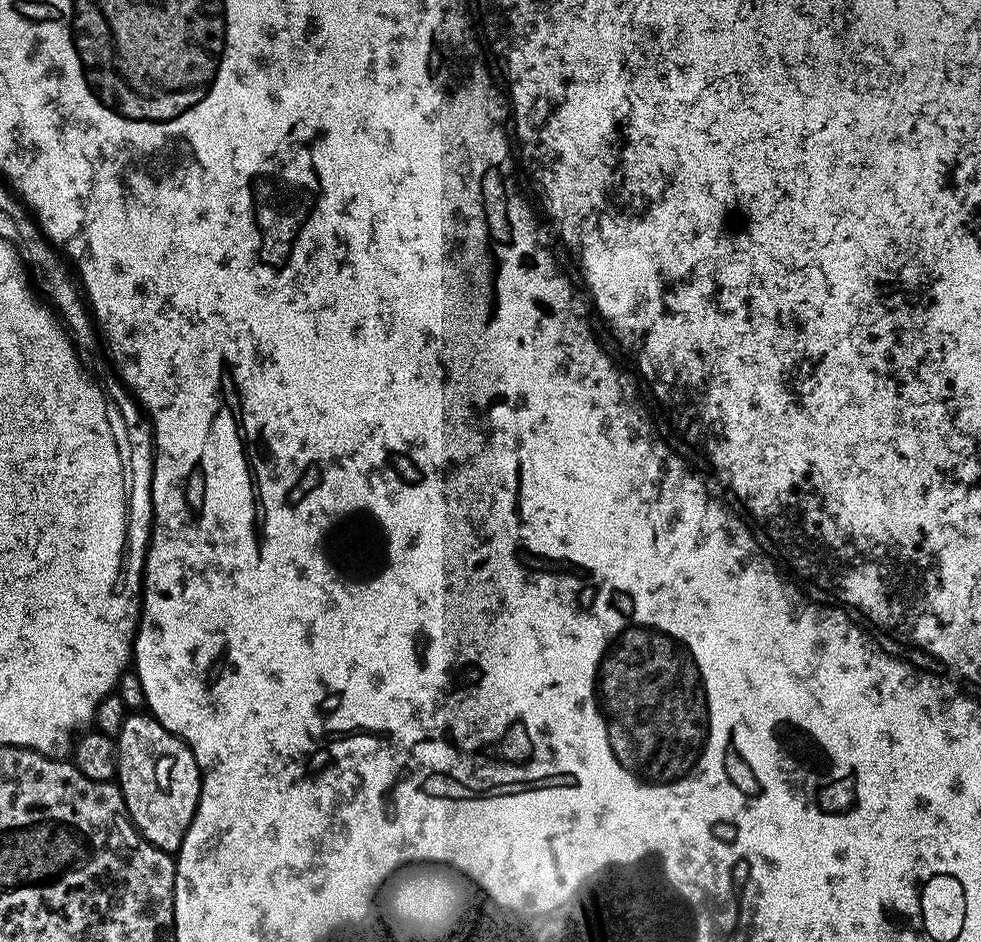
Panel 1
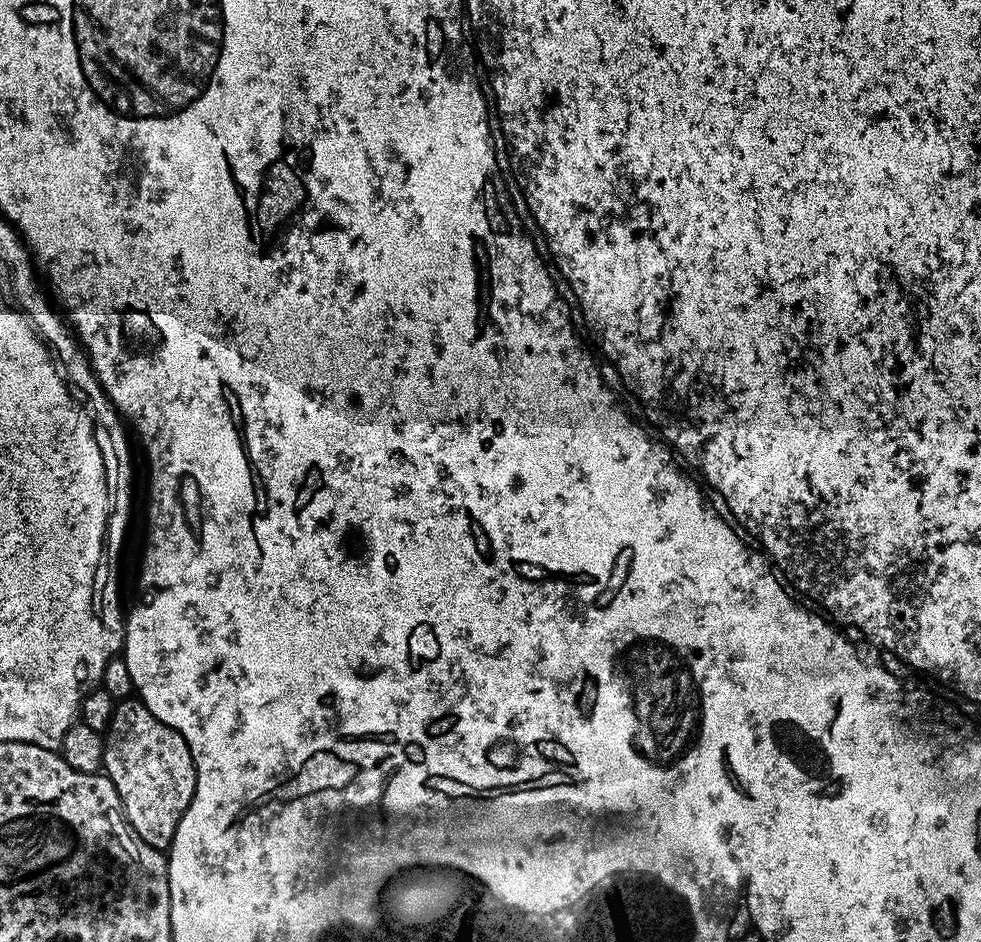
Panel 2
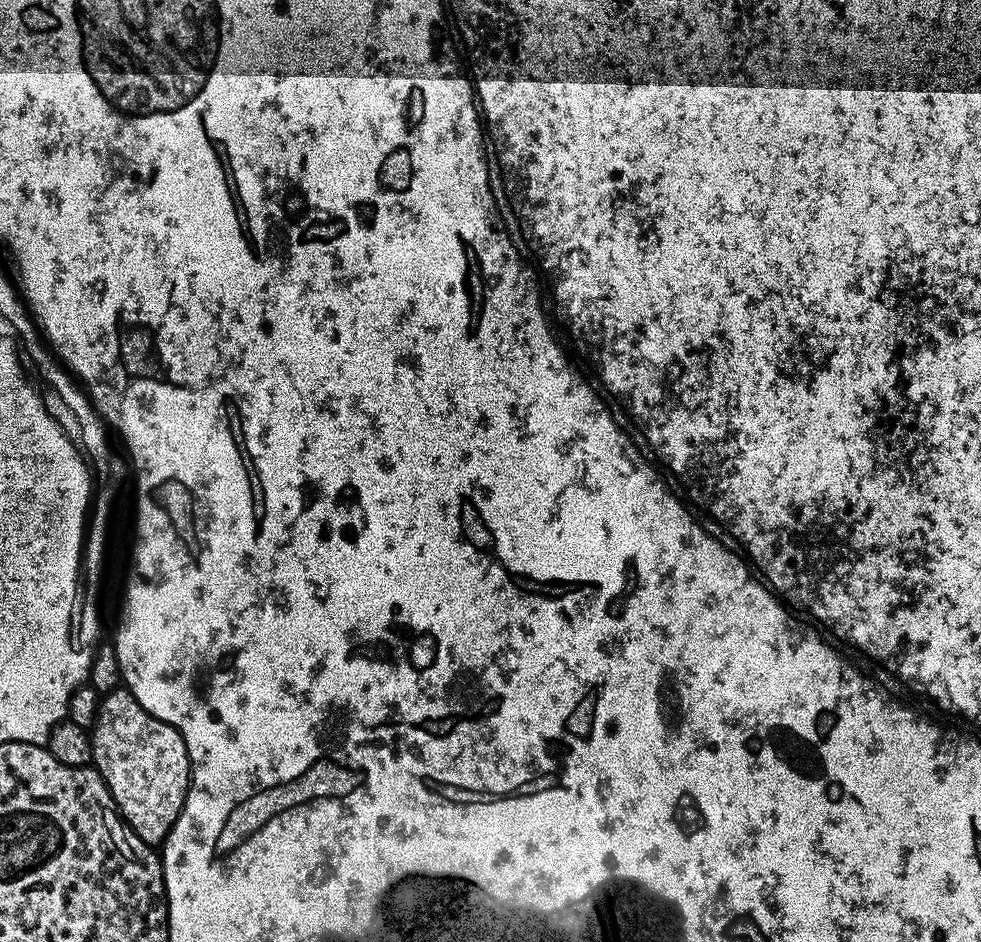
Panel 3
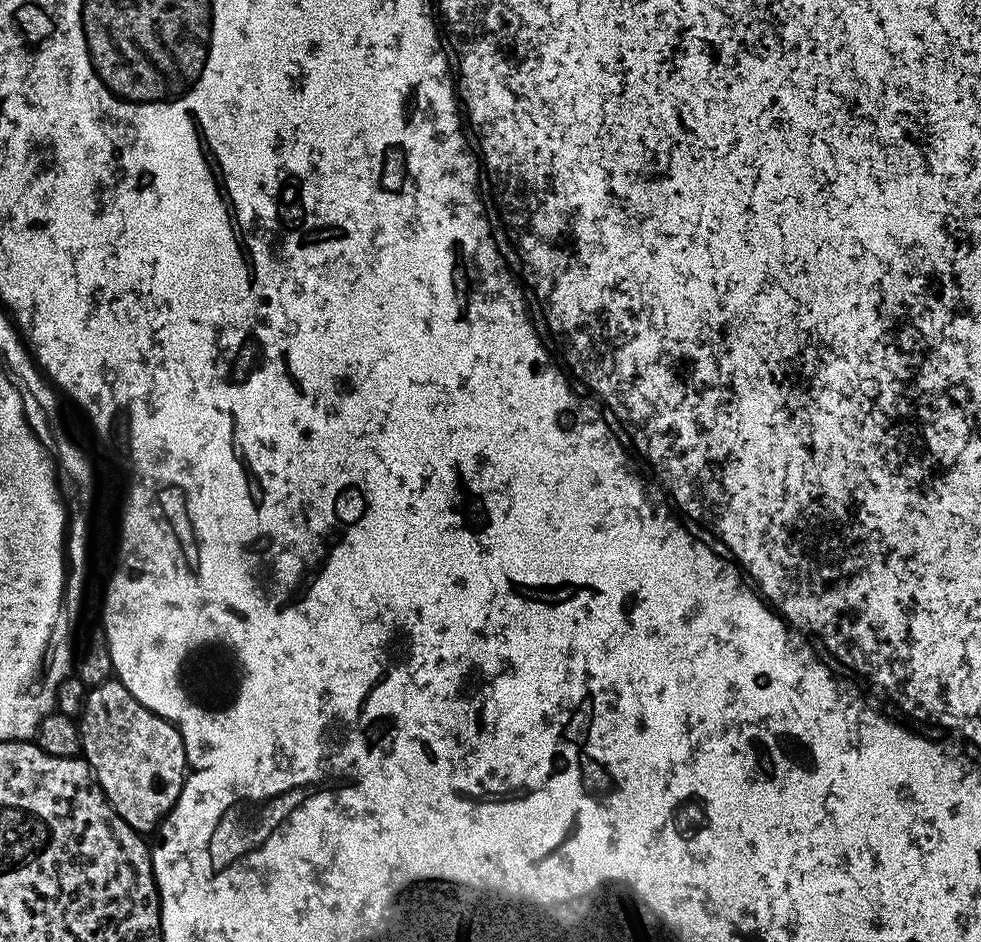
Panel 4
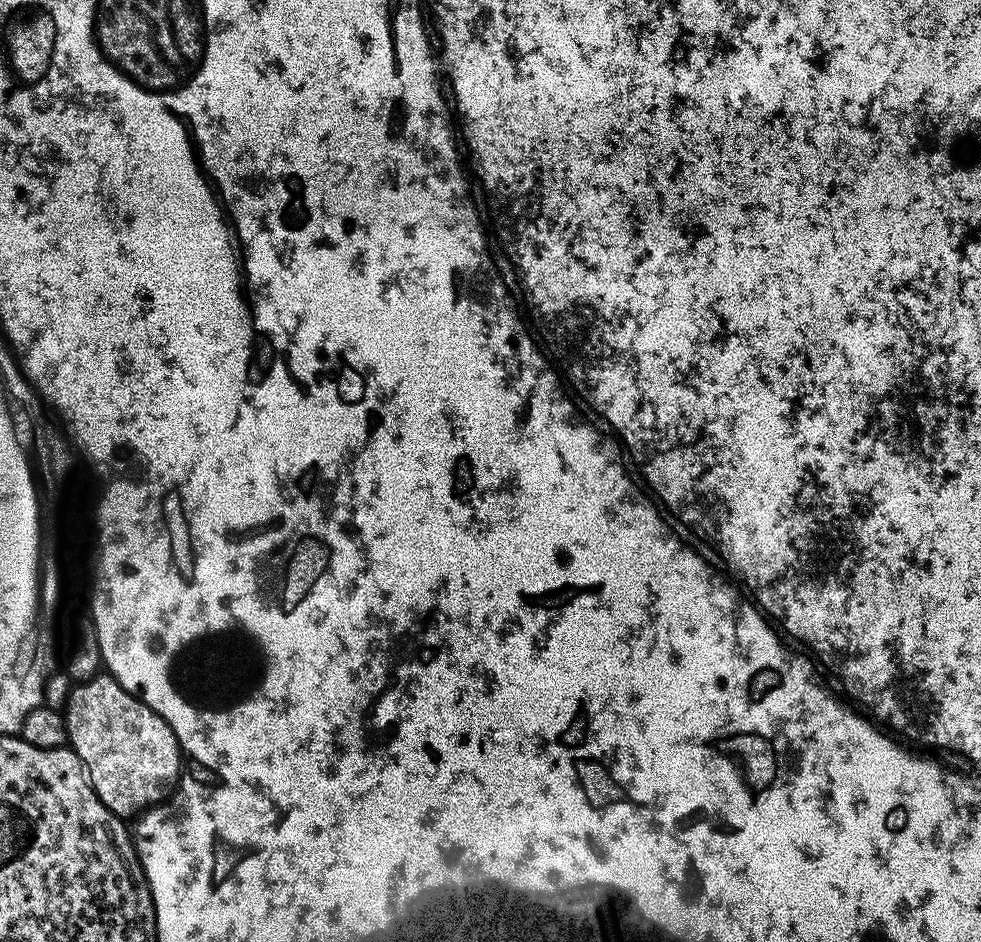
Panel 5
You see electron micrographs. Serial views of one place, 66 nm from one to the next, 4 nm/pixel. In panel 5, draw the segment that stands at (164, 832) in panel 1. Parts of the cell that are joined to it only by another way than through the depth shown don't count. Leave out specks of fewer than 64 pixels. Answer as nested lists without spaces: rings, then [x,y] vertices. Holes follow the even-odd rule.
[[[97,674],[92,680],[77,683],[63,713],[68,744],[84,764],[92,789],[114,815],[121,818],[135,817],[149,808],[165,803],[171,797],[182,775],[182,753],[174,730],[170,730],[166,721],[150,706],[146,706],[139,696],[129,694],[111,674]]]

